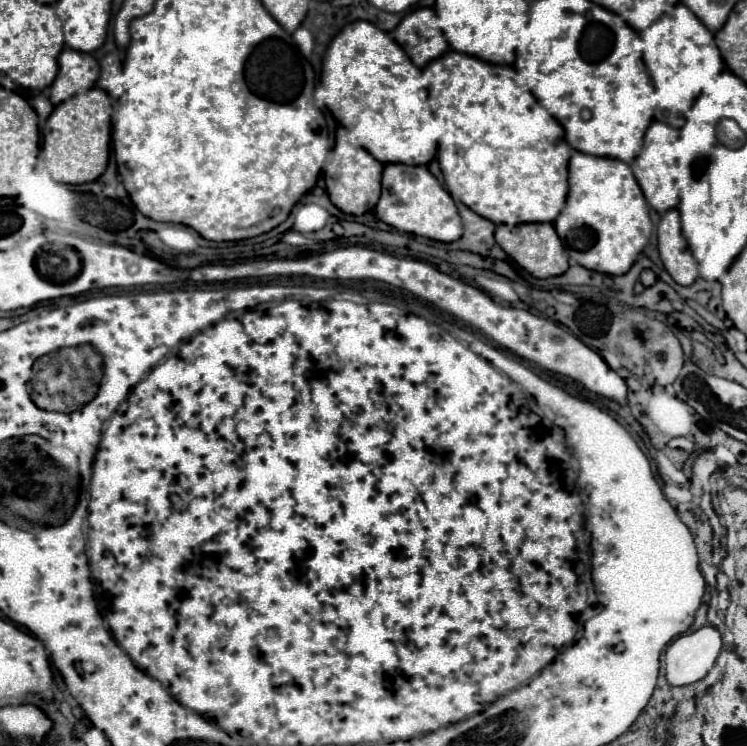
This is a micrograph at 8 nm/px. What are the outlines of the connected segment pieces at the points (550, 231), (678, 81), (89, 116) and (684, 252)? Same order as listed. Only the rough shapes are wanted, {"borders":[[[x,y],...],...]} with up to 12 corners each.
{"borders":[[[553,224],[499,226],[495,240],[535,278],[563,274]],[[685,8],[643,30],[663,110],[687,112],[729,70]],[[91,88],[59,104],[43,154],[57,182],[97,180],[111,100]],[[679,212],[661,216],[657,236],[665,270],[691,286],[697,264],[683,234]]]}

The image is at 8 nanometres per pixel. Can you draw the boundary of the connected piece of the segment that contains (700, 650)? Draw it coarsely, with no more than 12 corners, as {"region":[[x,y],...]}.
{"region":[[705,626],[669,644],[671,686],[703,680],[721,650]]}

